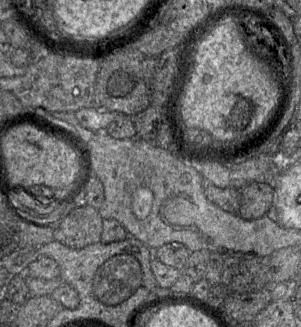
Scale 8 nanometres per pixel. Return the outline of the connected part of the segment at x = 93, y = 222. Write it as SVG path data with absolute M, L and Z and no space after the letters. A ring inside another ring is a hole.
M89 205L76 207L54 226L54 240L72 249L99 243L103 220L101 212Z

